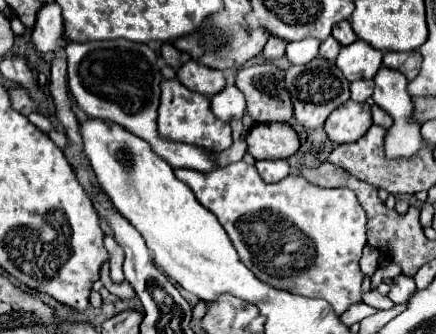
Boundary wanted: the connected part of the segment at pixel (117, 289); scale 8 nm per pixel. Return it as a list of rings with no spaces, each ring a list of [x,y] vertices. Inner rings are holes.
[[[109,262],[104,263],[101,267],[100,281],[111,294],[115,294],[115,296],[119,296],[121,299],[135,298],[135,296],[137,296],[135,290],[133,290],[133,286],[131,286],[129,282],[121,282],[121,284],[111,282],[109,276]]]

